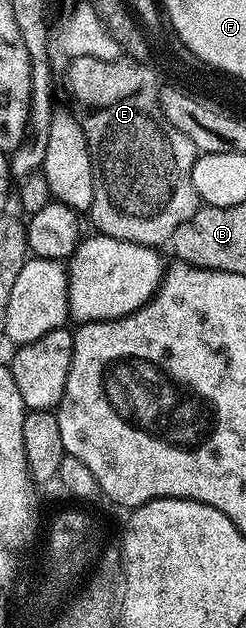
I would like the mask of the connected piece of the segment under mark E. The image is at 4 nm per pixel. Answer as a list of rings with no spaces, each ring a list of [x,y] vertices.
[[[76,57],[65,65],[66,91],[74,102],[72,114],[86,138],[94,170],[96,193],[88,212],[89,218],[98,219],[93,230],[99,235],[155,249],[161,248],[161,243],[162,246],[169,244],[172,233],[198,211],[200,200],[192,185],[196,148],[180,129],[170,124],[168,117],[164,117],[162,103],[158,100],[160,82],[155,74],[150,75],[150,65],[129,57],[112,60]]]

